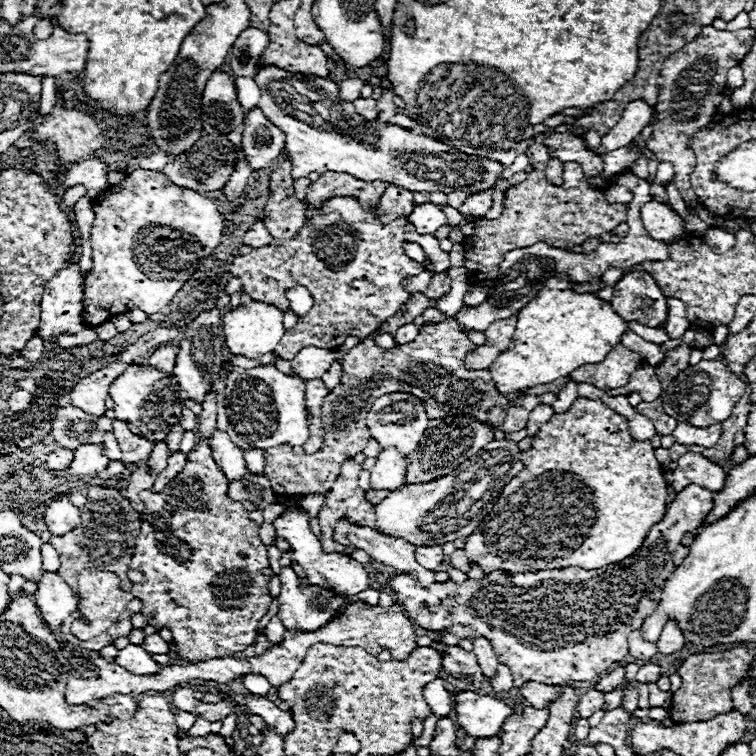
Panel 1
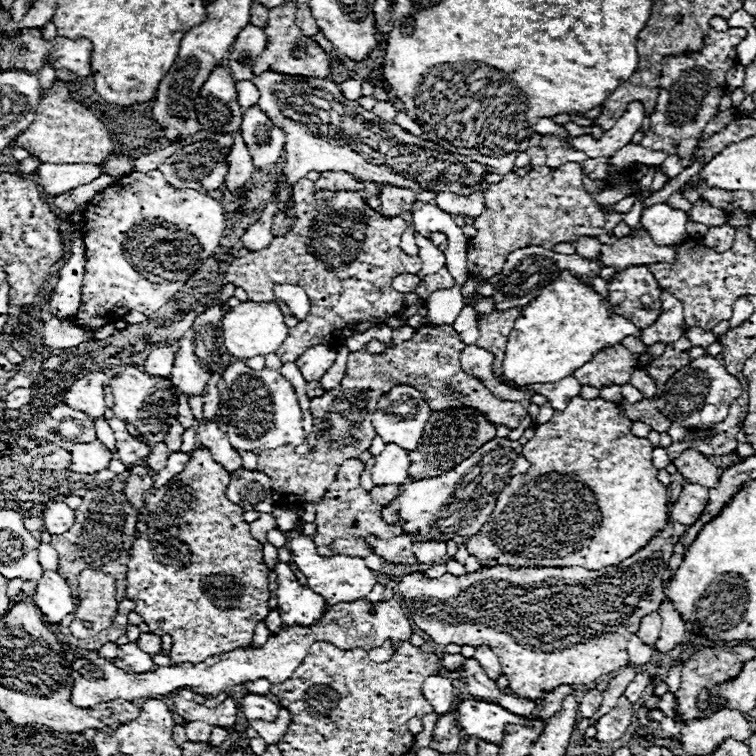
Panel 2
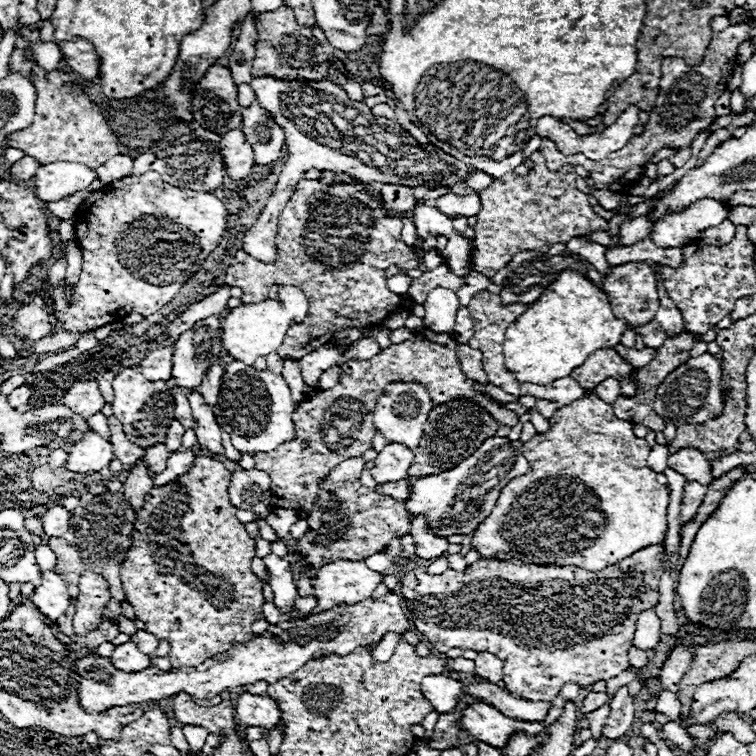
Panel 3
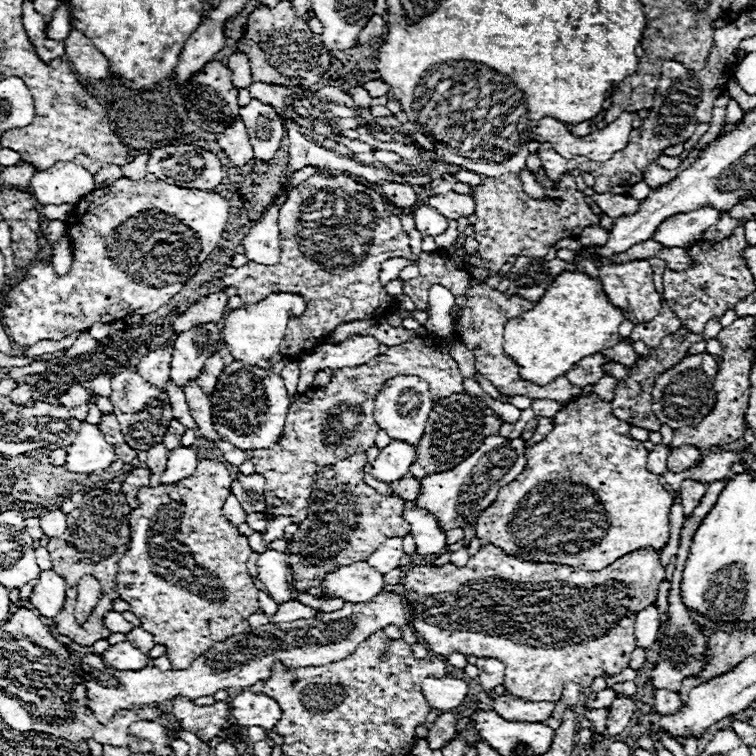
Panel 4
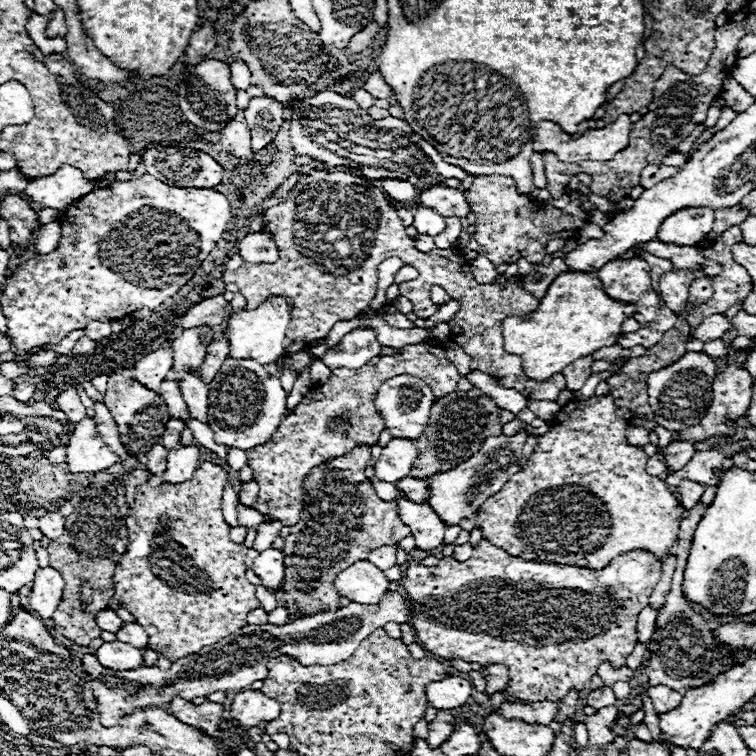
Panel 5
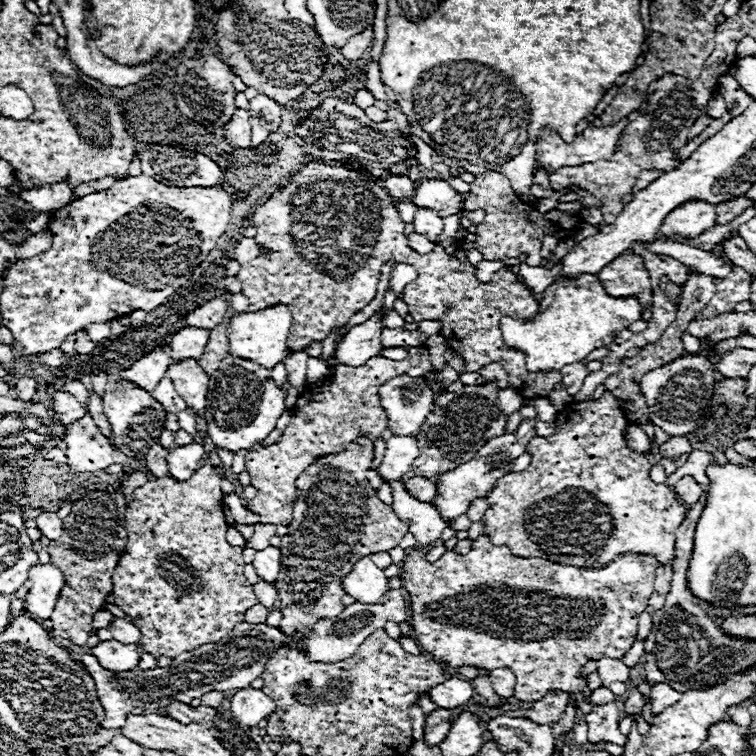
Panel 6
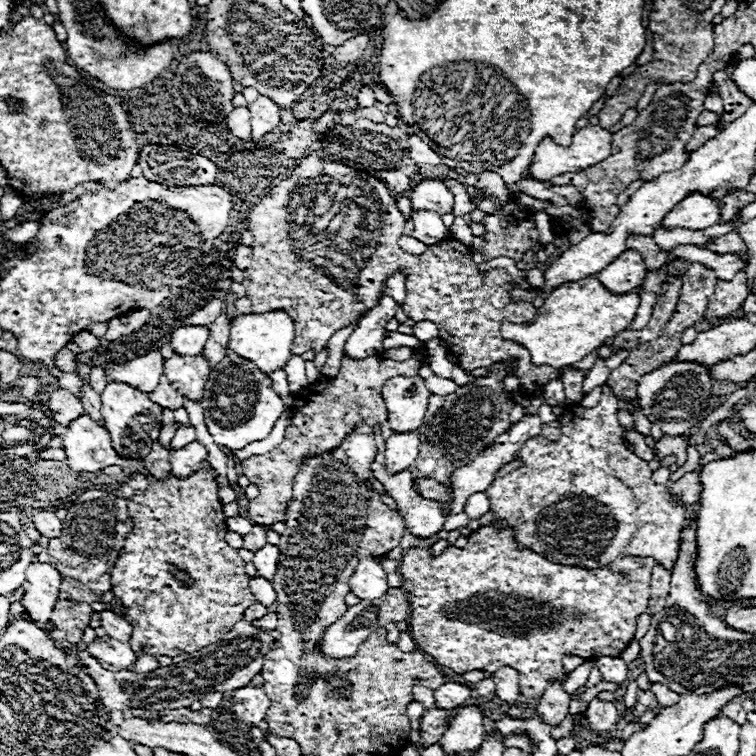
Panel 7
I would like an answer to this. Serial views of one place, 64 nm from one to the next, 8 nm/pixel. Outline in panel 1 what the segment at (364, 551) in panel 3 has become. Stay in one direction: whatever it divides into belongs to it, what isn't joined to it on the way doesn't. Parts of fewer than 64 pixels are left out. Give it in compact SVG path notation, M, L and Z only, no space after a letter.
M354 460L344 462L342 470L340 470L340 476L336 478L332 490L326 494L326 500L324 500L324 504L320 508L320 514L318 514L318 522L320 522L320 528L322 528L322 536L318 540L320 540L324 552L352 554L354 550L358 550L358 546L354 546L354 544L340 544L340 542L334 540L334 528L342 518L348 518L350 522L354 522L358 526L368 526L368 528L376 530L376 506L366 500L366 492L358 486L360 470L362 470L362 464L358 464Z

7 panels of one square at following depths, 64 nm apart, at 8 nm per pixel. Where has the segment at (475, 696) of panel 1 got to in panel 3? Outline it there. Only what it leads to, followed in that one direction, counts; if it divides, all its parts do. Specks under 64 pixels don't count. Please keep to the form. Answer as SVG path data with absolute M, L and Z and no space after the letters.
M482 702L470 704L464 710L462 724L476 740L490 744L490 746L496 746L500 750L506 748L508 740L516 732L524 732L524 734L530 734L530 736L546 736L548 734L546 724L506 718L504 714L500 714L498 710L494 710L488 704L482 704Z

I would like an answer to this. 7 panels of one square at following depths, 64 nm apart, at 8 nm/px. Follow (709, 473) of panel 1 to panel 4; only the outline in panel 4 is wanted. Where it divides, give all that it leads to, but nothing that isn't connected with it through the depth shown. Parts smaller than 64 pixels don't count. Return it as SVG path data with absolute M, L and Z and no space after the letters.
M684 444L680 448L672 448L670 456L668 456L668 470L682 472L682 470L690 468L698 458L700 458L700 450L696 446Z

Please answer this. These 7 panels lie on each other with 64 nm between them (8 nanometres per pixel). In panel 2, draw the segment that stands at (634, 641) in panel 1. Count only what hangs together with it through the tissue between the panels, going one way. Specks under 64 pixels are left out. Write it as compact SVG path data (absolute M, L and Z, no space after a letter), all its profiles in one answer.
M636 636L630 638L628 642L628 658L630 658L630 664L636 664L636 666L642 666L650 660L654 652L654 646L644 646Z

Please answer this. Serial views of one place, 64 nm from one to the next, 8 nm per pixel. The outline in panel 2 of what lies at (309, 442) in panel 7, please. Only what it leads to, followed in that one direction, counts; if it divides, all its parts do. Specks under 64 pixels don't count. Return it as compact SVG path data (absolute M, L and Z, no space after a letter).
M422 326L416 330L416 334L402 344L392 344L386 348L386 352L382 354L364 354L364 350L358 352L350 352L348 356L348 366L346 366L346 376L342 378L342 384L338 388L326 390L322 396L312 398L310 402L310 412L314 418L314 428L318 430L318 446L314 446L314 450L306 452L306 454L296 454L296 448L286 444L276 448L276 450L260 450L258 454L258 470L268 474L272 484L272 490L284 494L284 496L292 496L294 500L280 500L282 504L302 504L302 502L310 502L316 504L326 488L330 486L330 482L336 476L336 470L340 466L340 462L348 460L348 458L358 458L362 452L366 452L370 448L372 438L376 436L372 424L368 418L360 418L364 414L372 414L374 406L378 402L378 398L382 394L386 394L392 386L398 384L408 384L408 386L416 386L416 390L420 390L424 394L424 398L430 404L430 410L444 410L446 406L476 406L476 410L480 410L490 422L496 424L504 424L510 430L516 428L528 414L526 414L526 406L528 402L506 402L496 398L494 394L490 394L484 384L480 384L476 378L468 376L462 368L460 368L460 350L464 350L464 342L460 342L458 332L452 326Z

